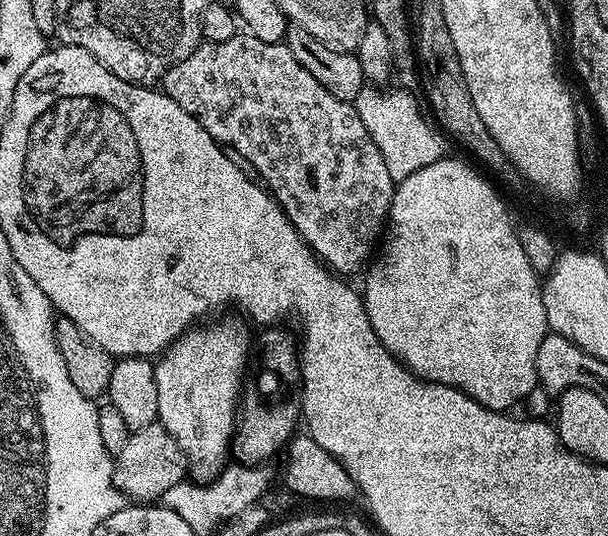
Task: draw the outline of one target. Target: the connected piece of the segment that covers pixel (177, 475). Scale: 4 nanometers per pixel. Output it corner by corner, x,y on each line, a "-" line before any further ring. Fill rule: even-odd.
159,423
132,430
123,451
115,454
113,481
126,498
137,503
160,502
161,497
171,491
171,487
186,480
186,477
187,466
183,451
179,443
171,439
171,435

